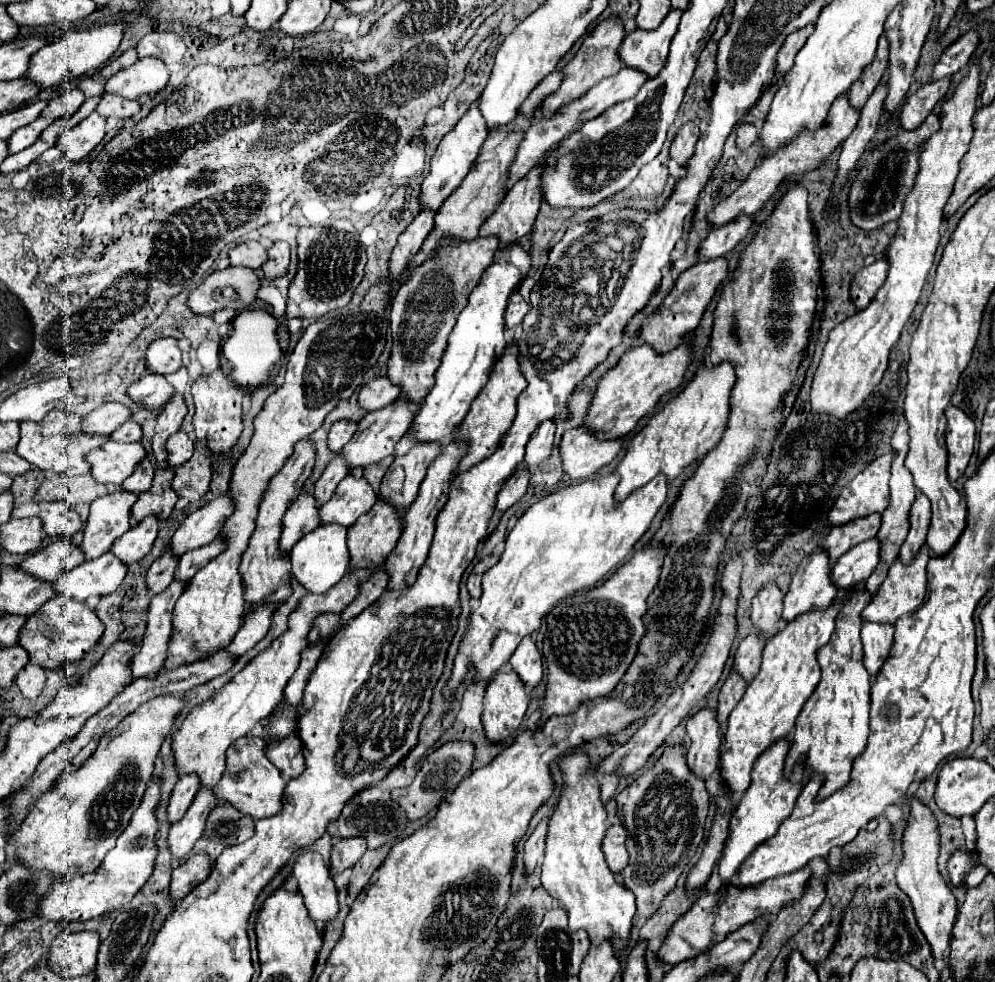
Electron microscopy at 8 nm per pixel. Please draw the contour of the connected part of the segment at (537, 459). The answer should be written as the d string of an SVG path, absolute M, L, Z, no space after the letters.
M546 420L534 430L534 436L526 444L526 458L524 458L524 464L530 472L534 472L536 466L540 466L550 456L554 444L554 432L556 432L554 420Z

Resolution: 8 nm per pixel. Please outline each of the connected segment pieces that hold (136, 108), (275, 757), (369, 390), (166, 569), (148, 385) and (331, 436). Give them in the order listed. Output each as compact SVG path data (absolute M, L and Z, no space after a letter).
M102 94L102 100L100 104L96 106L96 110L102 114L102 116L118 116L118 118L130 118L134 114L140 112L140 106L142 102L140 100L126 100L122 96L116 96L116 94Z
M296 734L286 736L286 740L274 740L266 748L266 756L276 764L276 768L286 778L294 778L304 770L304 758L302 758L302 744Z
M378 378L378 380L370 380L358 394L358 404L364 410L378 410L384 408L386 404L392 404L398 396L400 396L400 388L398 384L390 384L390 380L386 378Z
M166 548L164 554L150 566L150 570L146 574L148 588L152 592L162 592L170 584L170 580L174 580L176 564L178 564L178 558L174 558L170 548Z
M146 374L144 378L140 378L138 382L134 382L128 390L126 390L128 398L148 410L156 410L162 408L168 398L174 394L172 384L166 382L164 376L160 374Z
M338 420L328 432L328 446L330 446L330 450L332 452L340 452L350 442L350 438L354 436L356 430L358 430L356 422L352 422L352 420Z

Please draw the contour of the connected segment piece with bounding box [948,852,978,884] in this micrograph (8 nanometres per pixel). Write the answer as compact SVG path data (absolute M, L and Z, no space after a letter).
M956 852L950 862L948 862L948 872L950 872L950 878L952 878L952 884L960 884L960 880L966 876L968 872L968 864L970 862L978 862L978 856L976 852L972 856L968 854L962 854L962 852Z

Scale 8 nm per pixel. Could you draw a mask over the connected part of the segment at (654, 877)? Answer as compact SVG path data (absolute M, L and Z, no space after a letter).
M684 744L666 746L664 754L658 758L658 762L650 770L638 774L638 778L630 786L626 786L622 792L616 794L618 816L624 824L624 828L628 830L626 848L630 854L628 866L620 872L620 876L622 876L622 884L628 890L632 890L636 896L638 912L634 918L634 926L638 924L640 918L650 918L660 908L660 902L664 900L664 896L676 888L678 876L690 864L692 856L696 854L696 850L704 838L704 824L706 824L706 816L708 816L710 796L704 788L704 780L694 778L694 774L690 772L684 754L686 754Z

